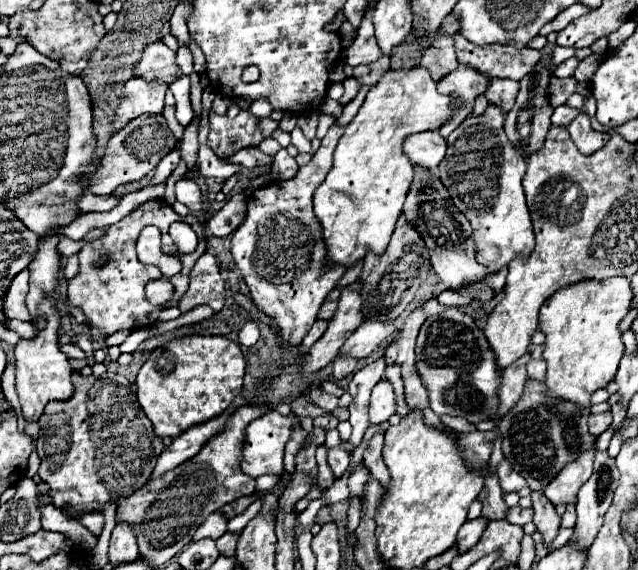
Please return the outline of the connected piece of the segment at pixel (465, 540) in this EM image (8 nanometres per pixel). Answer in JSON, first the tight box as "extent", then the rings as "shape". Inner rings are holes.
{"extent":[456,517,488,553],"shape":[[[486,517],[470,519],[470,521],[466,521],[466,523],[462,525],[462,529],[460,529],[460,533],[458,533],[458,541],[456,541],[460,553],[462,553],[462,551],[468,551],[470,547],[474,547],[474,545],[480,541],[486,525],[488,525]]]}

